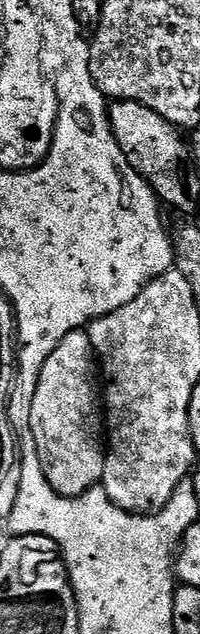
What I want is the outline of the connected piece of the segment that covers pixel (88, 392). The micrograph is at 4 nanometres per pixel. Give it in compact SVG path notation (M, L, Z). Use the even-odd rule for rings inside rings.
M89 331L68 334L44 364L38 389L29 405L34 419L32 433L38 444L43 470L50 484L62 496L82 496L90 488L99 487L108 476L108 444L104 439L104 396L100 391L100 365L94 354Z

